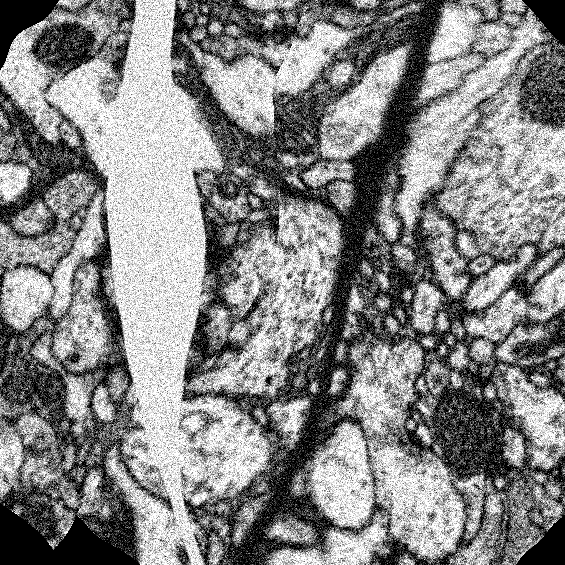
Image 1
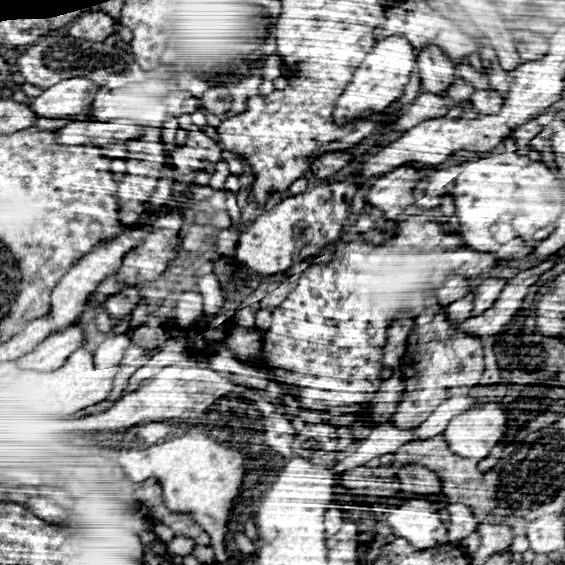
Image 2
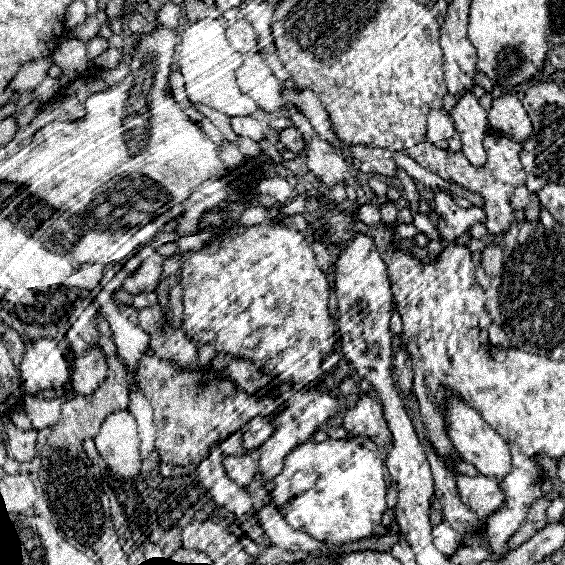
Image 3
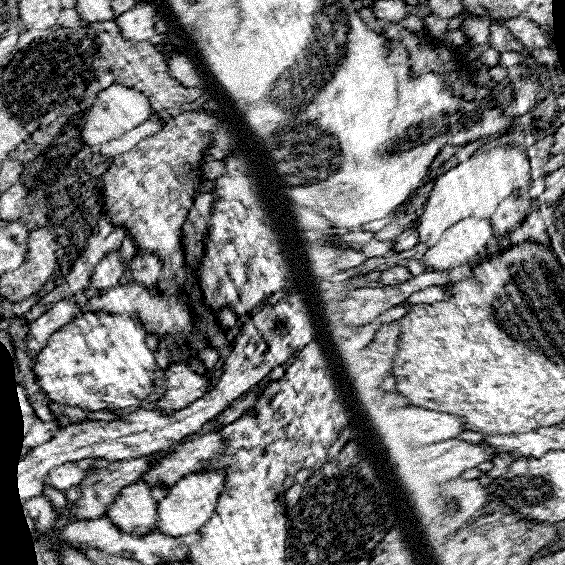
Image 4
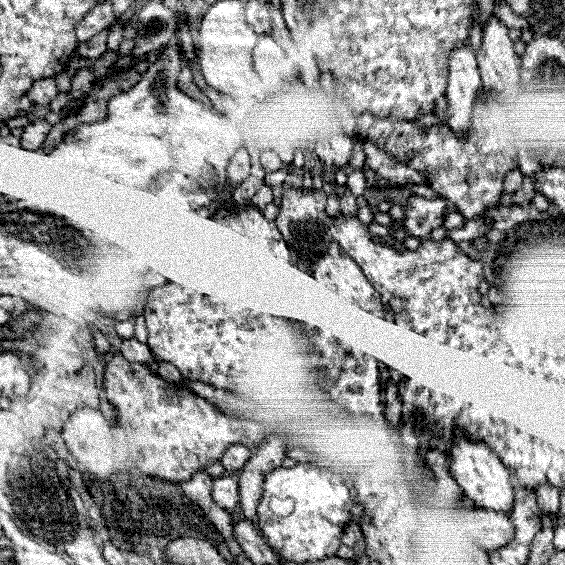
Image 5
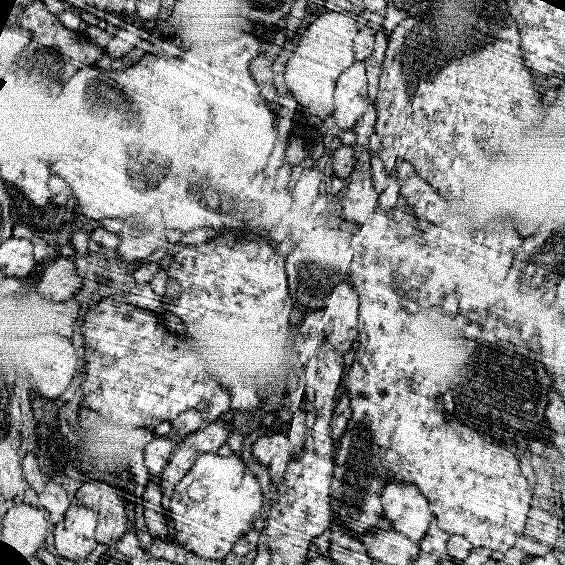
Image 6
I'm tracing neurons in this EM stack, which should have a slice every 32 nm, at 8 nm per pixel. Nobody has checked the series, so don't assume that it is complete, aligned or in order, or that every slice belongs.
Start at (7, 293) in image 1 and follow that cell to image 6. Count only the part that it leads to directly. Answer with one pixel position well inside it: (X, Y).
(50, 361)

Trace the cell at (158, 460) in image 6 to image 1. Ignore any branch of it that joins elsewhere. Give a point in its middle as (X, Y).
(104, 409)

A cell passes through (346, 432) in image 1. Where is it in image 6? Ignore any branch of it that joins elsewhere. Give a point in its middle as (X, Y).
(407, 510)

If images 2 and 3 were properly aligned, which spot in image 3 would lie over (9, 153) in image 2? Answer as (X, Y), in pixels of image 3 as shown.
(424, 69)

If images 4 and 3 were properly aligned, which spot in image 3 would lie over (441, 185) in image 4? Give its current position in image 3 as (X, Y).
(195, 96)

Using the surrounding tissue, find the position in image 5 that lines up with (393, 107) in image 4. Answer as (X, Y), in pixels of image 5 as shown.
(131, 132)

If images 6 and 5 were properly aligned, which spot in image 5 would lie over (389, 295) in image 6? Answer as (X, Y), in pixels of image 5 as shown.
(381, 247)

